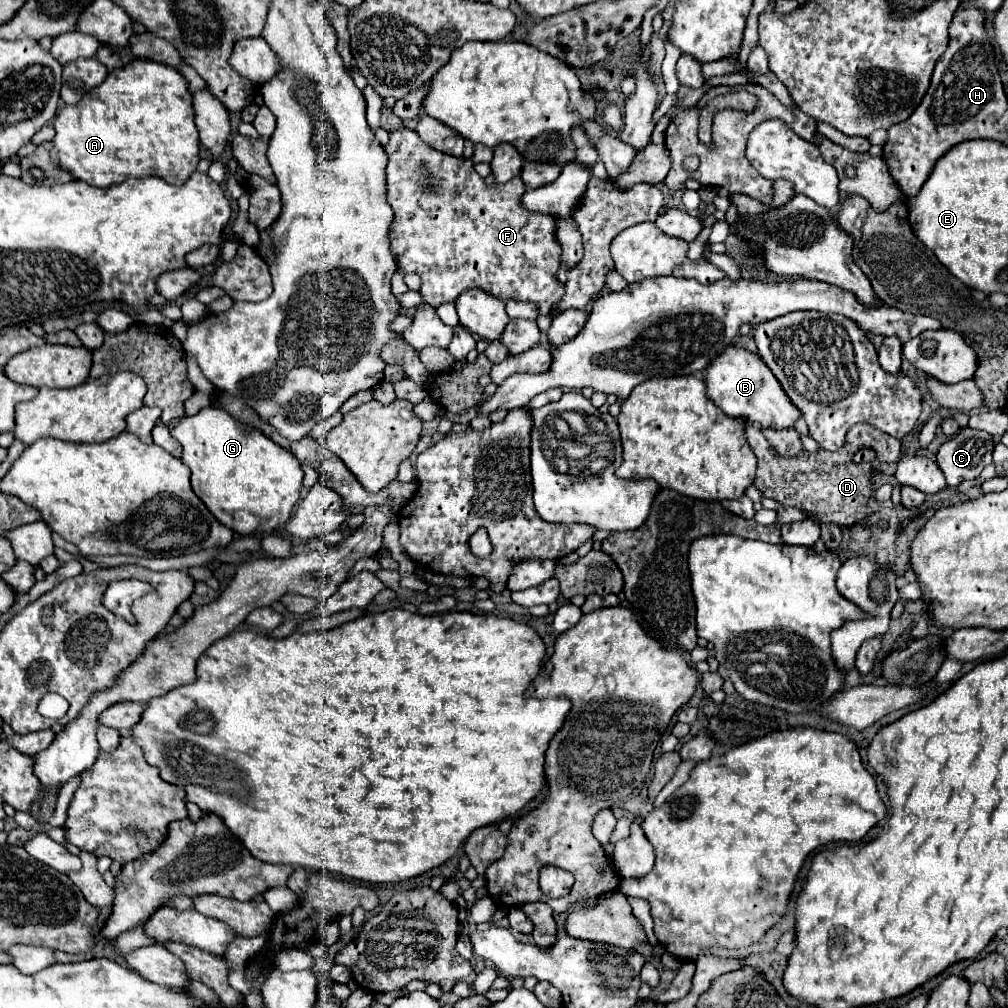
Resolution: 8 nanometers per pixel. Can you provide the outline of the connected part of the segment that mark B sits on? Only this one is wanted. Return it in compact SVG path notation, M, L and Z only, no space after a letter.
M728 346L724 354L718 354L718 358L708 364L704 382L708 398L728 416L746 418L762 428L792 428L794 420L802 416L784 394L780 382L776 382L776 376L768 370L768 366L764 366L762 358L746 348Z

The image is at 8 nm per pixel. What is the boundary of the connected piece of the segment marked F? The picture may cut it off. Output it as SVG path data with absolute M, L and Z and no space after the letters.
M400 128L390 134L390 142L384 146L390 158L386 168L388 204L394 210L388 238L398 268L404 274L416 272L422 278L420 294L432 308L454 302L458 294L468 288L478 288L494 298L500 298L502 302L532 302L538 308L538 314L552 314L564 296L564 288L556 278L560 266L560 244L554 236L556 218L550 214L534 214L520 206L520 198L526 192L520 178L512 178L506 184L494 184L490 188L474 170L472 160L456 162L452 156L422 144L424 142L418 138L416 130Z

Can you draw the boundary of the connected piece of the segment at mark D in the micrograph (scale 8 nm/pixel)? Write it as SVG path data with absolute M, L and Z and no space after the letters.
M746 426L746 438L752 452L758 458L758 472L754 486L766 496L776 500L782 506L792 506L818 522L830 522L838 526L852 526L862 522L868 516L868 500L872 496L872 462L854 462L854 454L862 448L876 452L878 462L898 462L900 460L900 442L874 426L852 426L844 446L836 452L806 452L800 458L784 458L772 450L772 444L764 438L758 426Z

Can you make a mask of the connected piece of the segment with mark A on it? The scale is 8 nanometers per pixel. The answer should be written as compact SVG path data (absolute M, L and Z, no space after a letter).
M132 60L126 64L126 68L112 70L108 78L116 78L116 82L104 82L104 86L98 90L84 94L78 104L58 110L54 118L56 136L50 154L52 162L70 172L74 178L98 188L120 184L126 178L146 176L164 178L174 186L184 184L200 160L200 140L194 124L192 94L188 90L186 78L176 68L162 66L152 60Z

